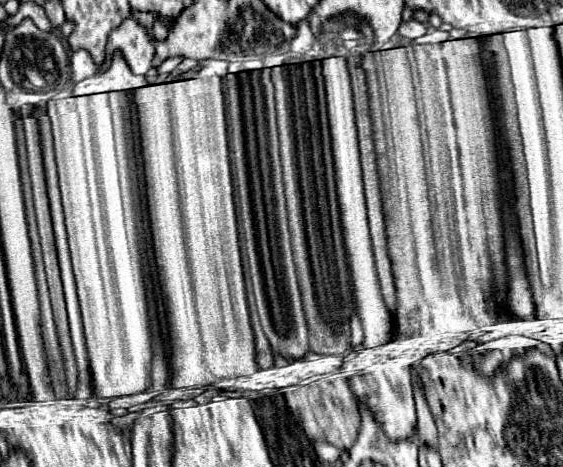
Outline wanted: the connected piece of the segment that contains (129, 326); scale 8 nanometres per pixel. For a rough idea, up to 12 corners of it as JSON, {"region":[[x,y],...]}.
{"region":[[117,51],[47,103],[93,391],[151,385]]}

